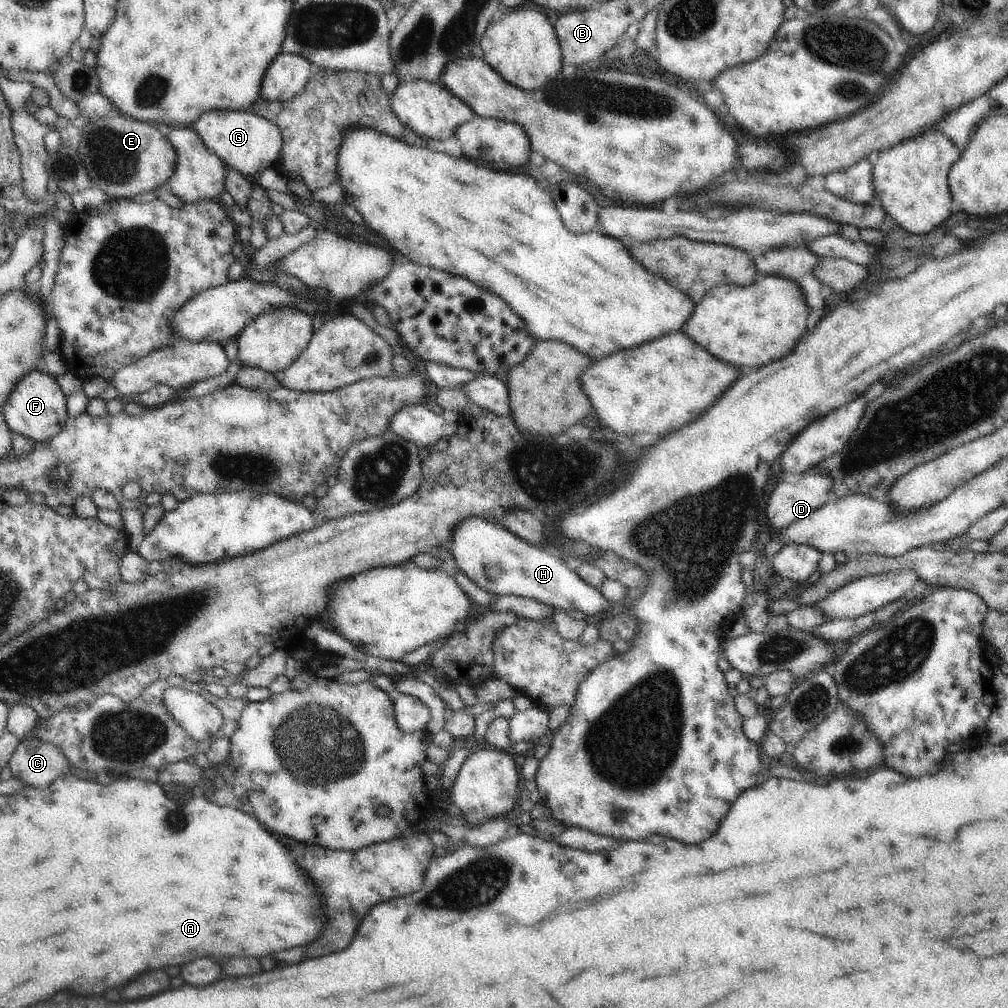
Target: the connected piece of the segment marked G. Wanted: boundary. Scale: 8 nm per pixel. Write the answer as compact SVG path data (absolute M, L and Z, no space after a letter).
M226 109L204 113L192 127L204 141L204 144L217 154L228 166L244 177L251 178L266 168L274 167L279 160L283 145L281 130L268 119L246 111Z

